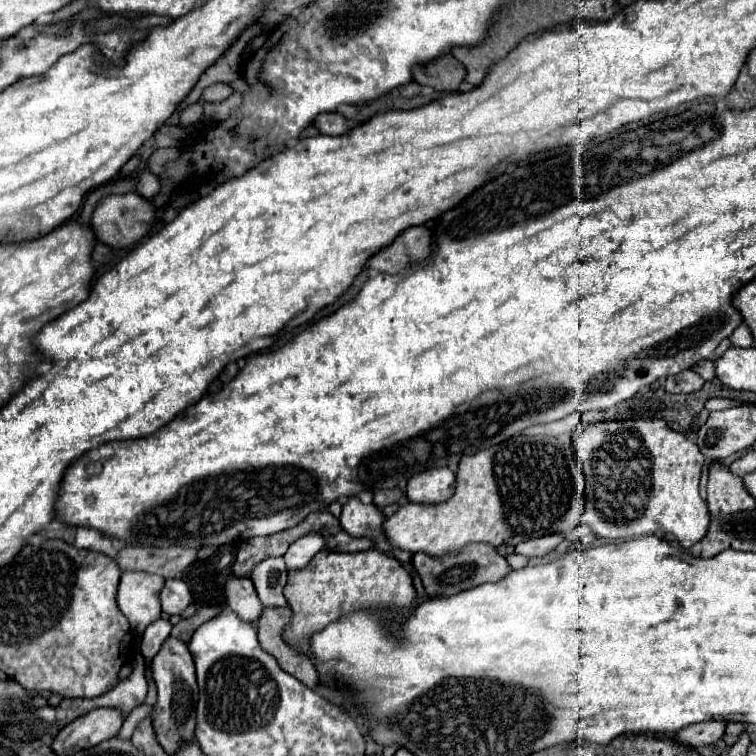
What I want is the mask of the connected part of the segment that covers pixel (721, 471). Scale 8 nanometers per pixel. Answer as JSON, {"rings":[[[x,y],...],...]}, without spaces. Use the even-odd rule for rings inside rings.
{"rings":[[[721,461],[709,463],[707,505],[711,515],[725,515],[745,509],[755,509],[755,499],[747,493],[743,479],[737,477],[729,465]]]}

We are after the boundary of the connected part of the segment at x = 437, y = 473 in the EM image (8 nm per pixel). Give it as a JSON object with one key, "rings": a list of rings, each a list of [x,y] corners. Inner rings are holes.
{"rings":[[[437,467],[417,473],[407,483],[407,497],[413,503],[443,503],[455,491],[455,473],[449,467]]]}

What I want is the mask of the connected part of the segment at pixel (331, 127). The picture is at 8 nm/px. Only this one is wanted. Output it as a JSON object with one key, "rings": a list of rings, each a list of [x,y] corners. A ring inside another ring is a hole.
{"rings":[[[321,113],[313,125],[323,133],[323,135],[343,135],[349,127],[345,125],[345,117],[339,113]]]}

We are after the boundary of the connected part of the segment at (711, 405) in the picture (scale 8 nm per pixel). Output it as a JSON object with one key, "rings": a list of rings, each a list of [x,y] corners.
{"rings":[[[715,397],[715,399],[709,399],[705,403],[705,409],[707,411],[719,411],[719,409],[727,409],[727,407],[735,407],[737,401],[733,399],[721,399],[721,397]]]}

